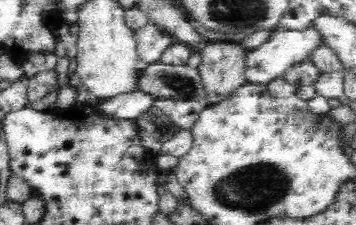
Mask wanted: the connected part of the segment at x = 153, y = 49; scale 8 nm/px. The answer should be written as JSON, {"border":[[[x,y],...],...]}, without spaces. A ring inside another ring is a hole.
{"border":[[[149,23],[146,27],[134,31],[136,36],[136,52],[141,64],[159,61],[163,51],[173,43],[171,37],[159,27]]]}

